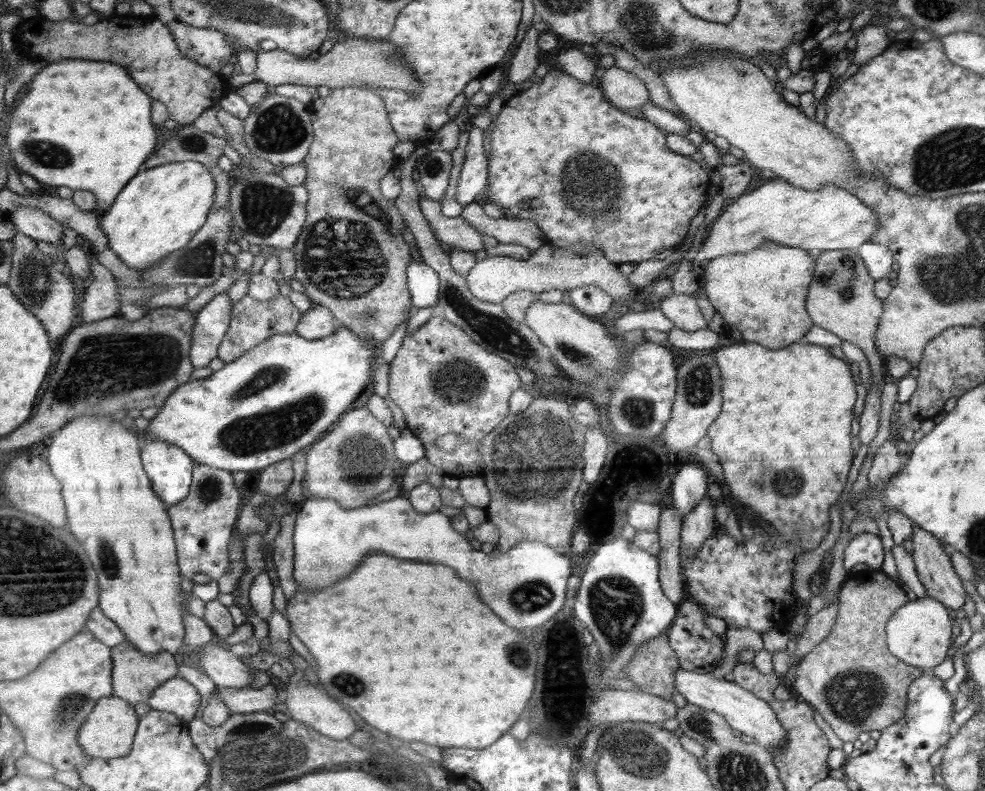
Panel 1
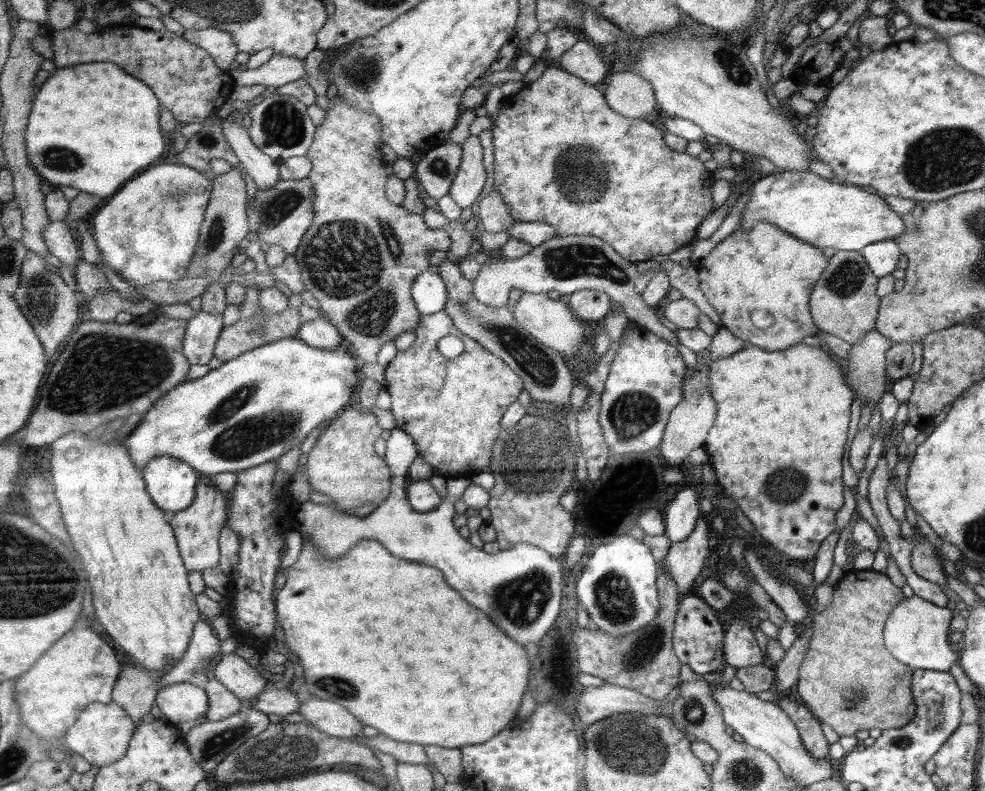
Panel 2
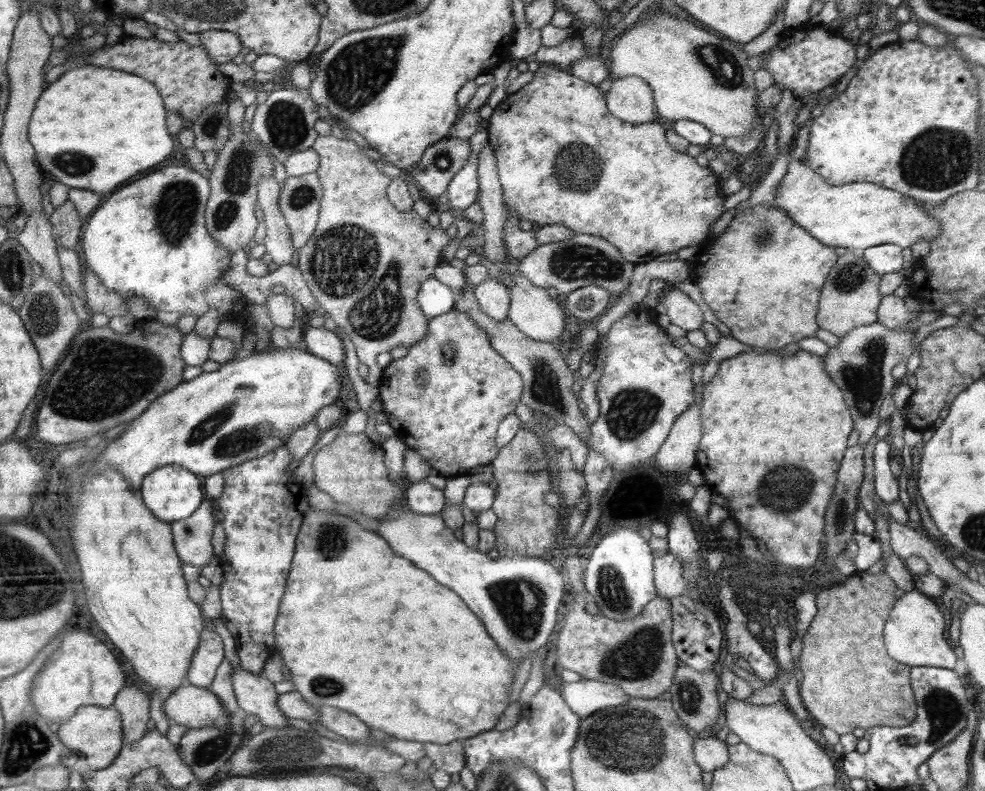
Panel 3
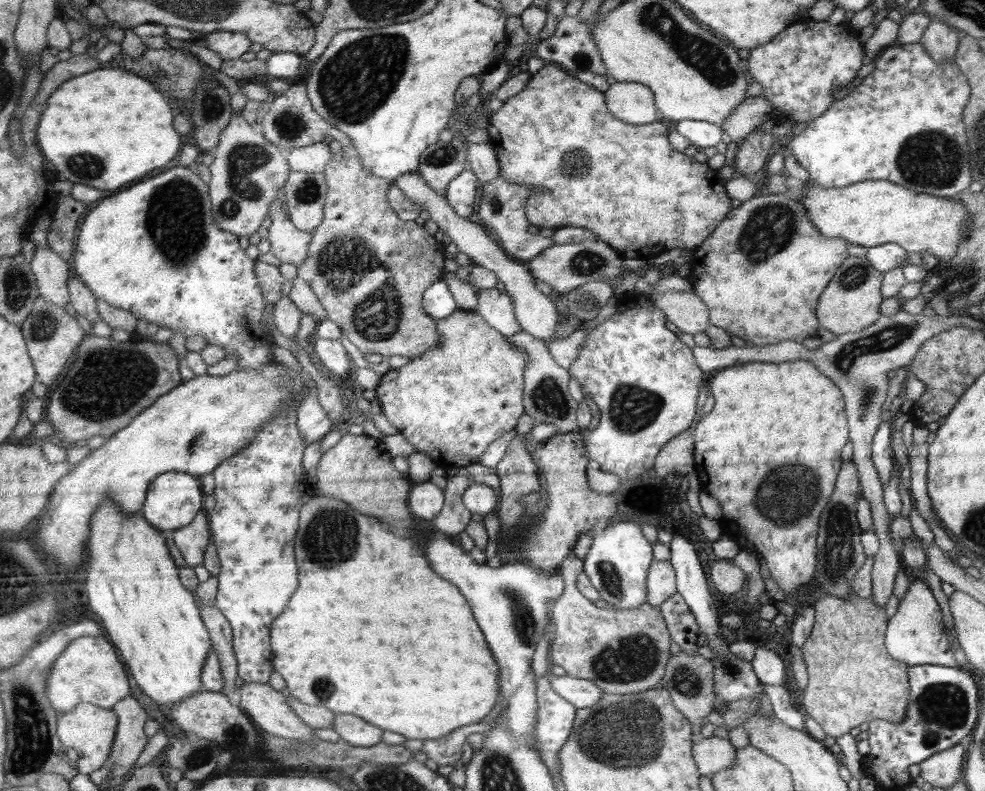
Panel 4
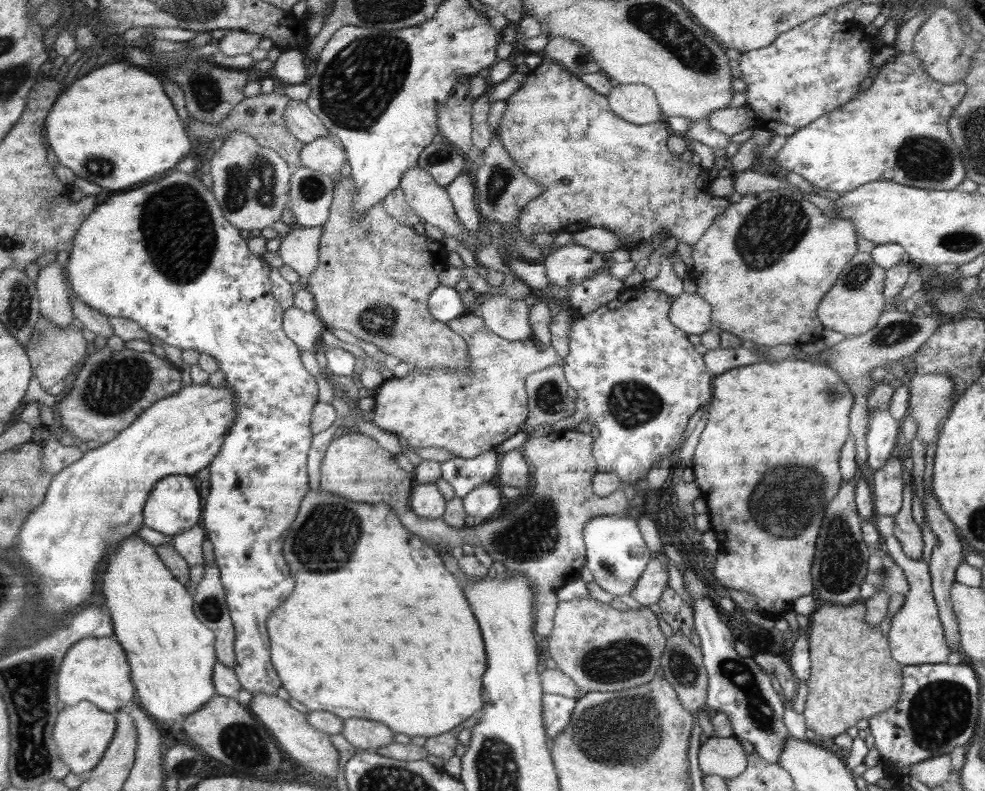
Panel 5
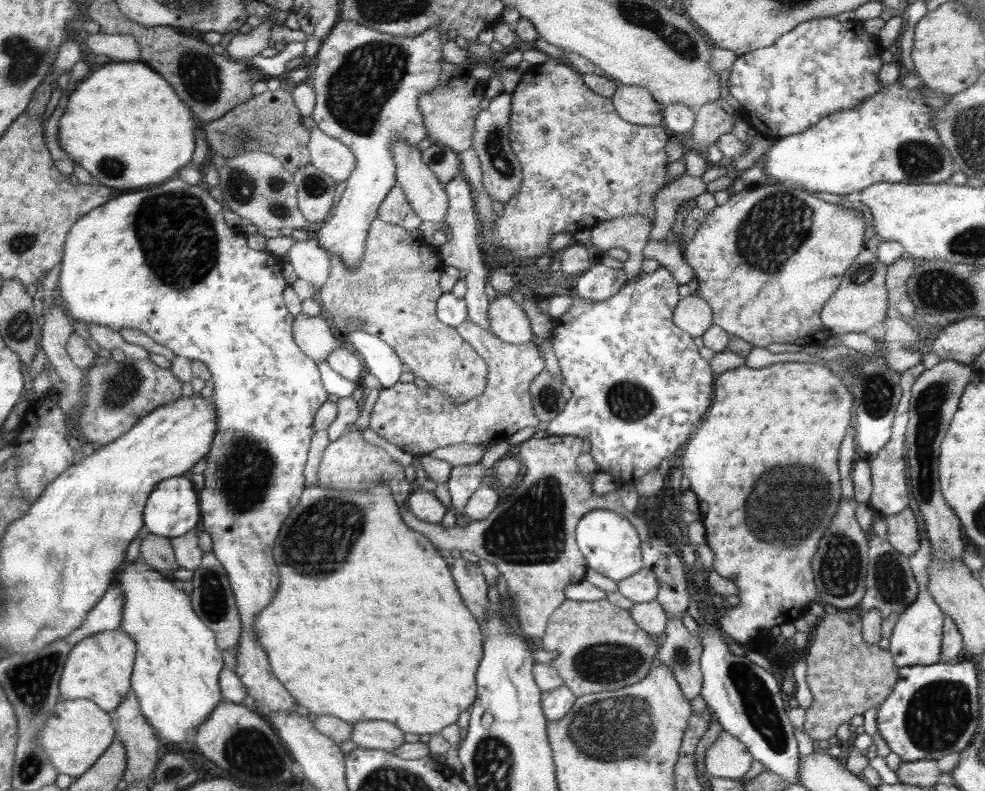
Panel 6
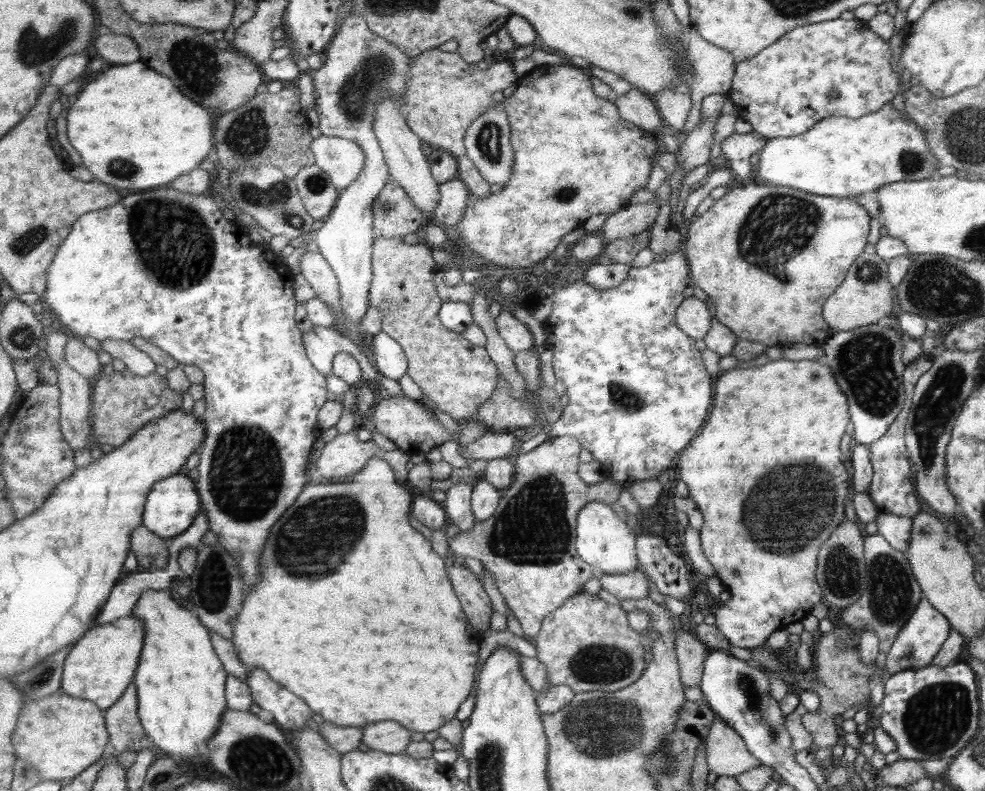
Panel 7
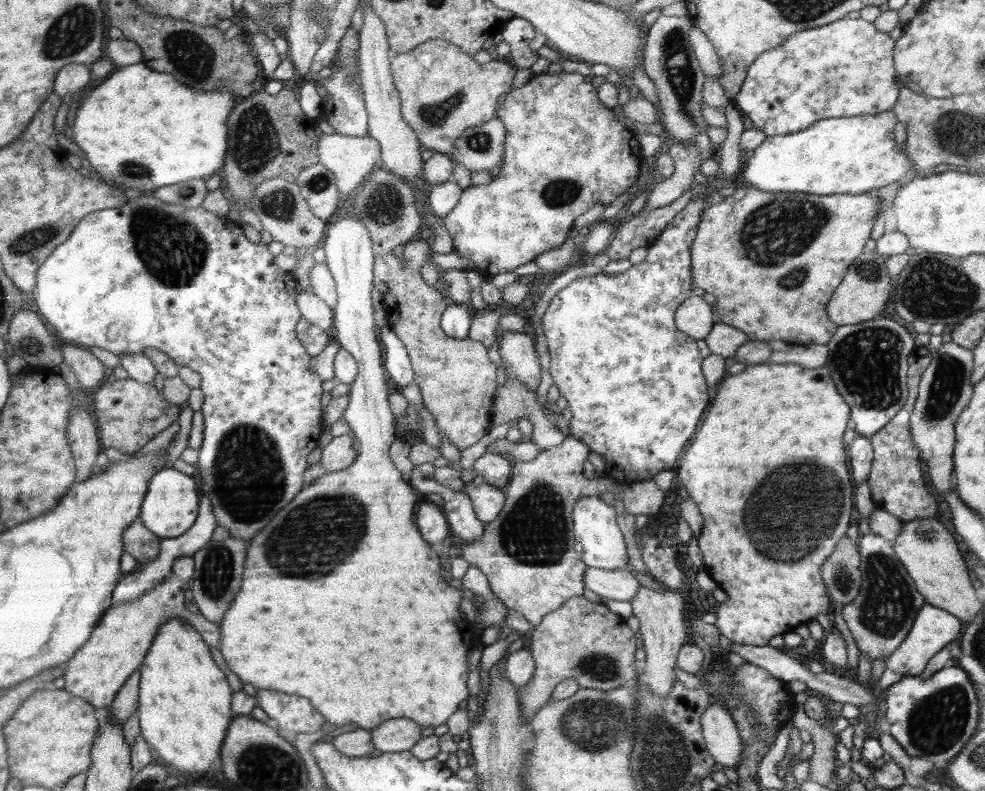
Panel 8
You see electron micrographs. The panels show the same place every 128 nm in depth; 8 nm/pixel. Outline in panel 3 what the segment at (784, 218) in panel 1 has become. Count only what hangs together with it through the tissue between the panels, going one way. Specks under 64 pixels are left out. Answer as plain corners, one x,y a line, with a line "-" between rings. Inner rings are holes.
793,156
788,163
787,173
780,181
775,197
770,203
783,210
816,240
832,247
862,248
864,250
879,244
897,244
903,249
912,246
921,238
930,242
934,237
938,237
941,231
939,220
927,214
928,204
904,196
901,192
866,181
838,186
828,184
823,176
814,172
801,159

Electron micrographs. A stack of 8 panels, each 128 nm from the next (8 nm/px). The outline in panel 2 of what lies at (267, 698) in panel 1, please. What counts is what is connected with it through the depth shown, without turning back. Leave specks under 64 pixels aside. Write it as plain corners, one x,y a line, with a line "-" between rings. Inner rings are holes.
266,688
256,698
248,708
254,708
266,715
277,714
283,717
298,712
301,705
300,698
290,688

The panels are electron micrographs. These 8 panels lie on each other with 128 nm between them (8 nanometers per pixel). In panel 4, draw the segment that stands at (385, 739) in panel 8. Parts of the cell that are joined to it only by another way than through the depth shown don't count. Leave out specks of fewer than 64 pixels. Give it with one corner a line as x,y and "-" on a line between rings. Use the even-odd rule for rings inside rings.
335,714
333,729
340,735
342,740
358,747
372,747
380,744
384,730
377,726
372,726
356,716
348,714

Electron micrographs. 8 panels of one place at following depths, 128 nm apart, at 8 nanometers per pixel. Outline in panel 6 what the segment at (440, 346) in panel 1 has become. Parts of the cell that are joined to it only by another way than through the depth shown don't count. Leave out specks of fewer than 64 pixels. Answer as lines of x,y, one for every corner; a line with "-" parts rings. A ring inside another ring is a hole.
470,319
455,330
487,364
488,376
484,392
464,404
454,404
448,395
436,387
420,389
413,382
398,381
379,392
370,415
370,430
414,456
428,455
437,448
462,443
499,442
523,428
534,428
540,422
534,415
532,396
529,393
532,380
545,370
545,360
539,347
533,341
527,344
503,342
493,333
476,326

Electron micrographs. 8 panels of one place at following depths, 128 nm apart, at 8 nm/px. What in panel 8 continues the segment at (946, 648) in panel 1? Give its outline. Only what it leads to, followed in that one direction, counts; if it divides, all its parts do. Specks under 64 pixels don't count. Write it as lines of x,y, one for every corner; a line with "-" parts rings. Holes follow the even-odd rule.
924,603
917,612
912,628
908,631
906,638
904,638
900,646
885,660
886,668
884,669
883,675
877,681
874,681
872,689
875,692
883,693
891,684
898,682
901,678
919,676
926,668
928,661
948,643
958,640
963,630
964,625
952,613

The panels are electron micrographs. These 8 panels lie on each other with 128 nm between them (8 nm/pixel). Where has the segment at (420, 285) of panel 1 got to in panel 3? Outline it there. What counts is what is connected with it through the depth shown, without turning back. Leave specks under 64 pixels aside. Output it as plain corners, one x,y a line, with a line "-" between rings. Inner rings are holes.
435,277
424,280
417,300
422,313
430,319
451,312
455,306
454,292

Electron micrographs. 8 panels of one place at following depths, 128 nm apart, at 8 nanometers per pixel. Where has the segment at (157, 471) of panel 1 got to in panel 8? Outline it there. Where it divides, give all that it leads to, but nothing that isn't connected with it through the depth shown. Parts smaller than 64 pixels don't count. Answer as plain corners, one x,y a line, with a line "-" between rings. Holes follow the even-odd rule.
164,467
149,480
139,519
157,537
174,538
183,535
194,524
199,513
199,499
196,475
186,475
174,467

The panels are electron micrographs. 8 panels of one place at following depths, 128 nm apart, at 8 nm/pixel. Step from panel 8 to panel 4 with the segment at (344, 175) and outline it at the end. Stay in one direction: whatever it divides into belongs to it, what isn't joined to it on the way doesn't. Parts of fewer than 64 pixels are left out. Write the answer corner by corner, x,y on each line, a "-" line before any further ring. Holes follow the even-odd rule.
316,142
310,146
292,148
285,153
289,170
294,172
324,172
326,163
334,156
335,145

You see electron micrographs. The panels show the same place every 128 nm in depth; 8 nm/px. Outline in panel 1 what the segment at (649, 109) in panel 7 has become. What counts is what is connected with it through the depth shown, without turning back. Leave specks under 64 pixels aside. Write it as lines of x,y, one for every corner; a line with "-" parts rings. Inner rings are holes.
616,66
602,71
596,83
608,102
620,110
639,110
651,101
644,81

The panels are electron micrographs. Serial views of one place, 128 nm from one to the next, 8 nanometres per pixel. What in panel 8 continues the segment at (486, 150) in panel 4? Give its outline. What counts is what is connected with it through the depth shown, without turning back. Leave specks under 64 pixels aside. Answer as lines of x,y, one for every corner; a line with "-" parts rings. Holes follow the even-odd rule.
432,38
420,46
392,55
391,76
401,98
404,122
416,133
422,148
453,154
455,140
471,126
495,117
498,98
508,94
516,76
508,59
478,63
457,44

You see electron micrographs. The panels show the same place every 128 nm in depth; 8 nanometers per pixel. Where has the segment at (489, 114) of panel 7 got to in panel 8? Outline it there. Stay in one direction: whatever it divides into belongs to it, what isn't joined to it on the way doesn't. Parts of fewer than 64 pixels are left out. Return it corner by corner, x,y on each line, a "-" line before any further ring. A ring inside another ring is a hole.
498,117
478,126
467,128
456,140
453,154
450,154
454,163
460,163
471,172
477,170
492,170
494,166
503,162
505,153
505,134
506,129

